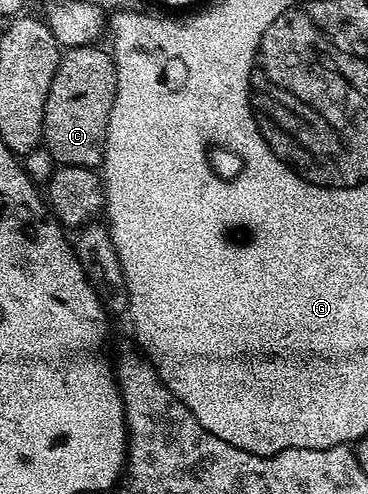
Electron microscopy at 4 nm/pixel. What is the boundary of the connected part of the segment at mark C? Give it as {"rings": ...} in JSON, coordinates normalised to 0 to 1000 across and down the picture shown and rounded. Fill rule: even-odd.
{"rings":[[[266,89],[171,99],[144,168],[122,200],[114,291],[152,336],[196,334],[258,342],[277,336],[296,257],[296,225],[318,192],[315,117]]]}

